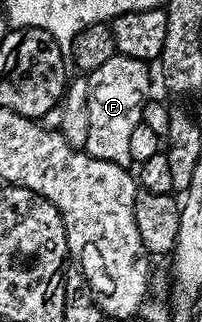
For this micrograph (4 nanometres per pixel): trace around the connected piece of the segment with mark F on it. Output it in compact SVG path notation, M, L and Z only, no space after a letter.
M115 54L111 61L88 72L90 85L87 109L91 112L91 126L83 149L91 157L117 163L123 168L128 168L133 163L131 133L142 123L141 114L151 95L149 71L145 67L148 66L144 59Z

